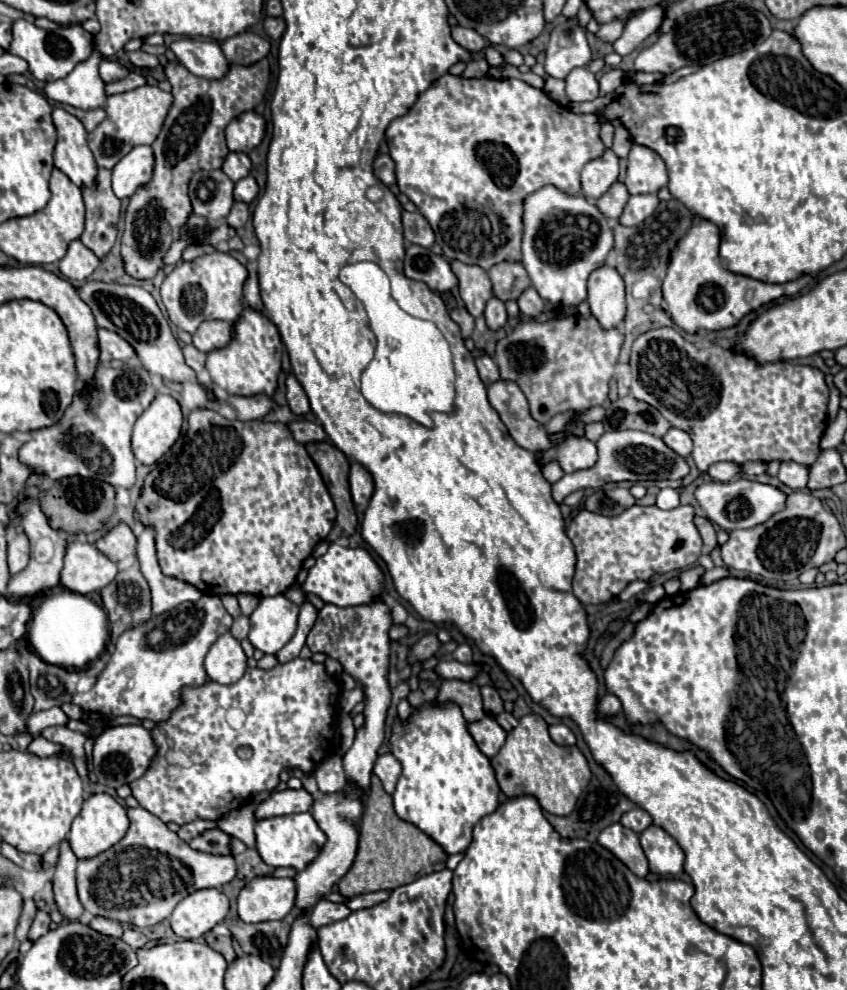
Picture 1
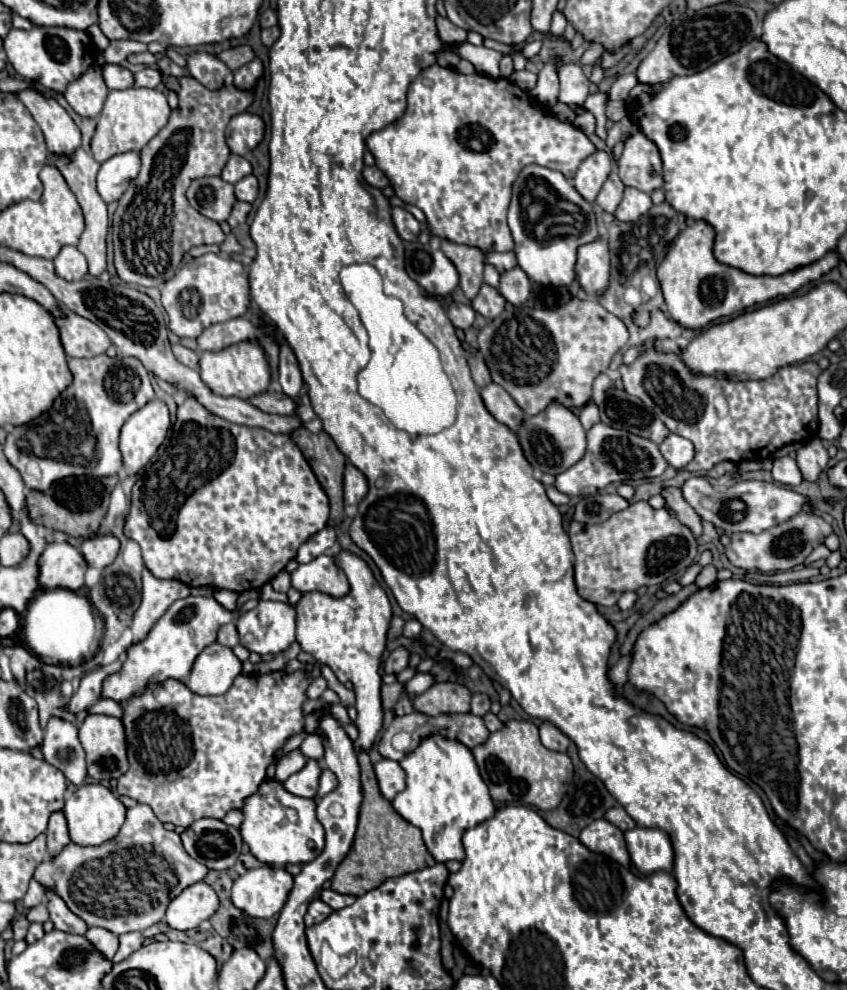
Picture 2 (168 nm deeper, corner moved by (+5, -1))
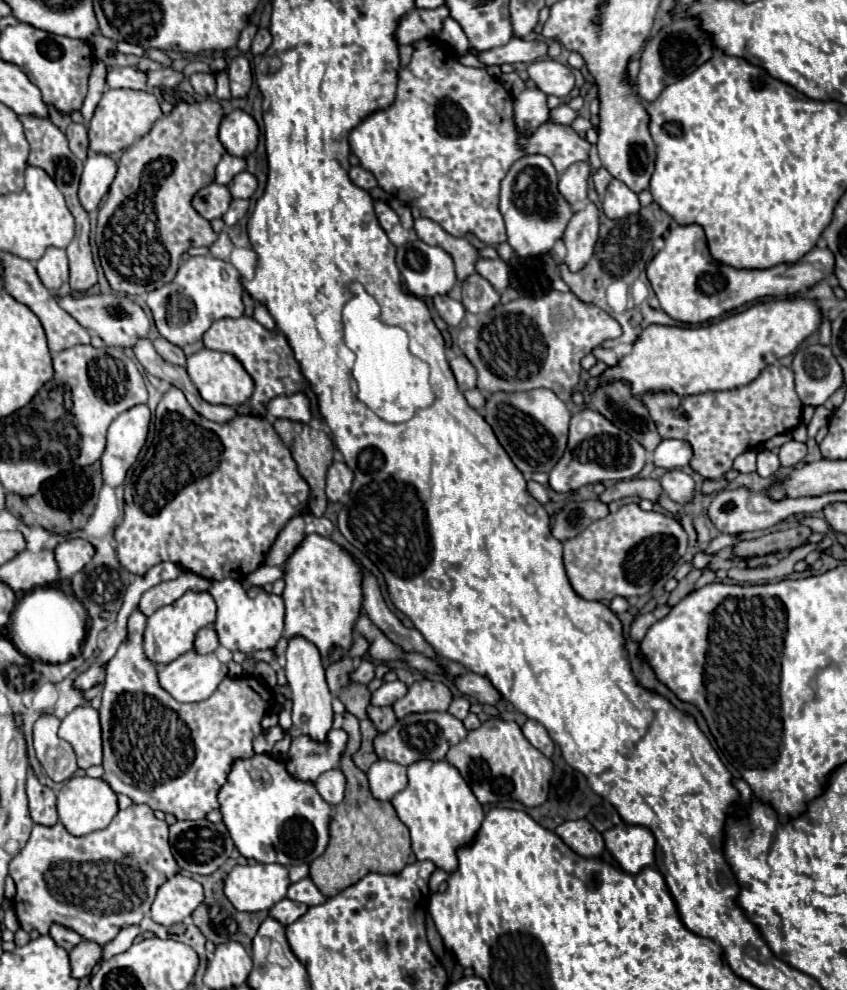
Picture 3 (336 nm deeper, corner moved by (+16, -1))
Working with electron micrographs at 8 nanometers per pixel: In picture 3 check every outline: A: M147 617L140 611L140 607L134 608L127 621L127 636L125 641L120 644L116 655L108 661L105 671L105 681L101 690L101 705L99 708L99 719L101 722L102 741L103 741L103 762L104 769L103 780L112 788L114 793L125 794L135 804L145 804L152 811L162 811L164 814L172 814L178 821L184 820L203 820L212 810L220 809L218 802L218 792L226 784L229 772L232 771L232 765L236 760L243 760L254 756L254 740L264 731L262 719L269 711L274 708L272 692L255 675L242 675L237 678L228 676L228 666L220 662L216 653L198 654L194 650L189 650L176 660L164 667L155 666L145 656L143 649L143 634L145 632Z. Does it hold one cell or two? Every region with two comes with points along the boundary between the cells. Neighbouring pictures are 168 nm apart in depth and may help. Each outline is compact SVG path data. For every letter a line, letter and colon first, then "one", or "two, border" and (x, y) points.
A: two, border (158, 667), (156, 675), (160, 686), (178, 701), (183, 702), (204, 699), (227, 675)

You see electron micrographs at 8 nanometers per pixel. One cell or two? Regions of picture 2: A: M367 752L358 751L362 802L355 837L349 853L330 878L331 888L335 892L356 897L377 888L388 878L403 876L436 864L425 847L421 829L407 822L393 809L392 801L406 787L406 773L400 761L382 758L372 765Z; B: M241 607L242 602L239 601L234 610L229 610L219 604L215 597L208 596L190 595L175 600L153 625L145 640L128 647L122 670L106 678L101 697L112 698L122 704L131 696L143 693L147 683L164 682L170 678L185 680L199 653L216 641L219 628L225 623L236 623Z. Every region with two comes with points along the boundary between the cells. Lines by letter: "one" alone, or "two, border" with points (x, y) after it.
A: two, border (374, 765), (373, 770), (379, 791), (391, 801)
B: one

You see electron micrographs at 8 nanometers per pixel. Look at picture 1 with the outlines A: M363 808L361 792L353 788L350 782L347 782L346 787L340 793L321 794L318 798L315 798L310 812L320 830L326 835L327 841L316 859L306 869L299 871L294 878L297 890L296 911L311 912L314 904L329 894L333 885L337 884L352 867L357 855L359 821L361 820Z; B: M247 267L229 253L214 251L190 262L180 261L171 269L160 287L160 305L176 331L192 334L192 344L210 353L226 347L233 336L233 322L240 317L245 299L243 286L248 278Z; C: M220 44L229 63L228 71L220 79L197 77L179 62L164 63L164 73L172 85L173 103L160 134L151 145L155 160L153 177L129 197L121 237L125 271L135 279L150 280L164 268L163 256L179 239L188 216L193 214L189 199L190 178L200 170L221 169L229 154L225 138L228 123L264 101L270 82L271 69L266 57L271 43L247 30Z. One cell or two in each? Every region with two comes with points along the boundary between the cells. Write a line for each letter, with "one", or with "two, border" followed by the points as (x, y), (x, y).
A: one
B: two, border (232, 323), (225, 320), (206, 319), (195, 329), (193, 334)
C: two, border (265, 58), (260, 58), (256, 62), (248, 64), (232, 63), (229, 65)

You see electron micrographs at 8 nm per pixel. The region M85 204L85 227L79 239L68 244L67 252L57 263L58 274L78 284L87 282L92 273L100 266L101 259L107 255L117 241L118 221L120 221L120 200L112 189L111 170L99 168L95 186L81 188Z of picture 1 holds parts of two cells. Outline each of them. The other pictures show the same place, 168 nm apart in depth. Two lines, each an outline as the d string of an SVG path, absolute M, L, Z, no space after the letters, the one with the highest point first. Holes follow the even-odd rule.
M99 168L95 186L81 188L85 204L85 227L80 241L100 260L117 241L120 200L112 189L111 170Z
M74 239L68 244L67 252L57 263L58 274L78 284L87 282L92 273L100 266L101 260L88 249L82 241Z

